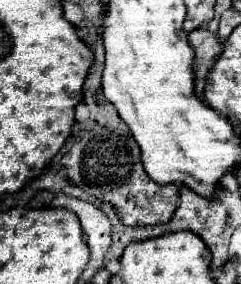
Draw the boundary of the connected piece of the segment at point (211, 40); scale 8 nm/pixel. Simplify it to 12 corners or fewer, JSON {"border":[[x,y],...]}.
{"border":[[205,27],[189,33],[195,57],[195,93],[203,99],[207,75],[223,43]]}

